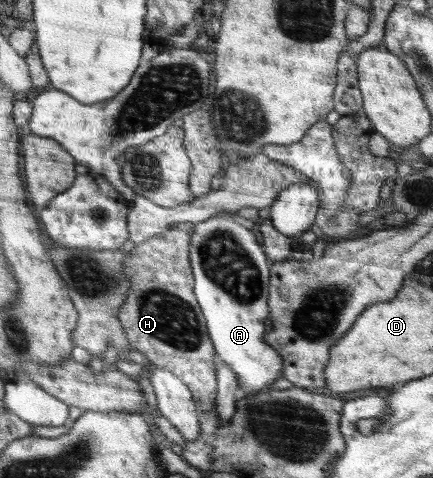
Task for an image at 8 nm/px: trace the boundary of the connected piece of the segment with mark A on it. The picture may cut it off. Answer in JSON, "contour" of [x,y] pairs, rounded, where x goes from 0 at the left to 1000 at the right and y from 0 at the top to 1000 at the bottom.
{"contour":[[[508,446],[508,454],[490,454],[485,462],[467,462],[448,471],[448,490],[443,504],[439,504],[439,546],[448,546],[443,554],[446,563],[446,582],[453,586],[448,592],[448,613],[457,613],[457,632],[464,640],[464,653],[473,663],[473,678],[478,680],[478,690],[483,697],[485,709],[492,713],[492,724],[501,732],[499,753],[513,755],[522,764],[529,764],[538,778],[545,782],[545,789],[552,793],[552,818],[554,828],[575,828],[596,820],[624,818],[619,812],[630,797],[637,797],[649,789],[651,755],[649,741],[640,736],[637,730],[619,724],[614,720],[614,680],[610,680],[610,667],[619,663],[619,640],[621,640],[621,621],[619,621],[619,542],[610,533],[612,525],[605,525],[600,513],[591,513],[591,496],[568,479],[568,475],[554,475],[550,467],[540,467],[538,454],[540,446]]]}

